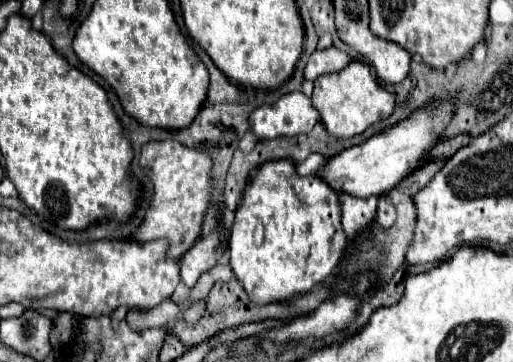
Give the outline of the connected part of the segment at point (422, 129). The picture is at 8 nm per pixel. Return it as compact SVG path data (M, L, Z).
M452 100L430 104L414 112L404 122L372 136L362 146L360 144L352 146L328 158L328 162L320 168L318 176L324 178L324 182L328 182L328 186L334 188L336 192L346 192L358 198L380 196L392 190L398 182L402 182L406 176L410 176L414 170L418 170L424 164L422 162L424 156L434 148L434 144L438 144L440 134L444 132L446 124L452 118L452 112L454 112Z

